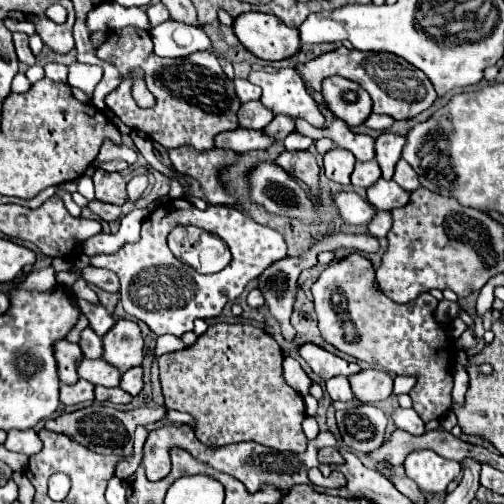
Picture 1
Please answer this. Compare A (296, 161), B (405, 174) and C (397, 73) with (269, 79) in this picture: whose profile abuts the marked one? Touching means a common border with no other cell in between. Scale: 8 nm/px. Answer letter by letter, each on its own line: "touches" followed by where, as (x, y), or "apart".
A: apart
B: apart
C: touches (298, 72)

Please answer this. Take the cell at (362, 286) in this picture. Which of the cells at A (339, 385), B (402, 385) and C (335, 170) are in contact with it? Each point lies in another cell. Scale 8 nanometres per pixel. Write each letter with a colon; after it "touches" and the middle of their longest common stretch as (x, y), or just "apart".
A: apart
B: touches (408, 375)
C: apart

